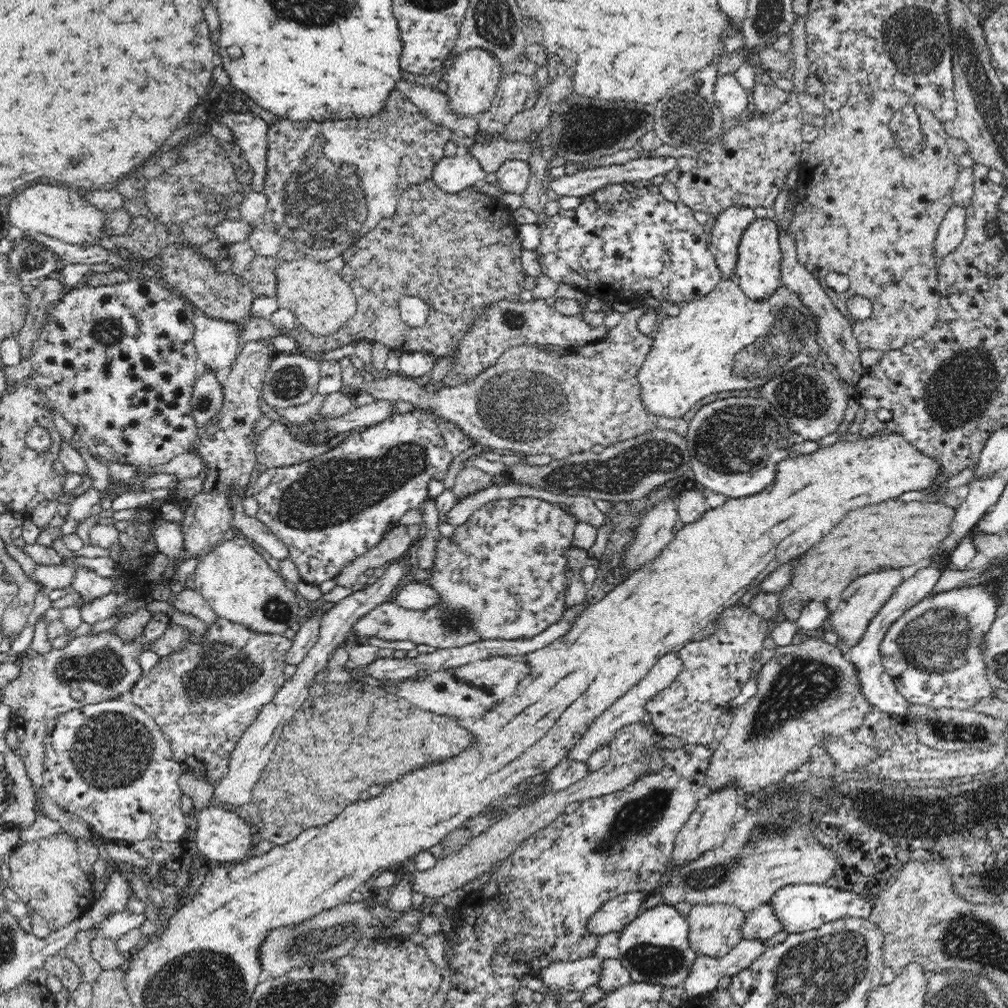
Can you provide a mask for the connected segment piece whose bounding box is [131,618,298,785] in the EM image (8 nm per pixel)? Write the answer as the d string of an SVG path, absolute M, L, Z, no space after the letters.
M222 618L208 626L204 636L191 636L184 651L157 659L158 664L146 672L146 677L133 686L131 693L133 703L158 723L182 772L193 772L213 785L228 774L232 752L243 732L258 718L263 706L270 703L292 678L298 666L286 660L292 641L283 635L256 633Z

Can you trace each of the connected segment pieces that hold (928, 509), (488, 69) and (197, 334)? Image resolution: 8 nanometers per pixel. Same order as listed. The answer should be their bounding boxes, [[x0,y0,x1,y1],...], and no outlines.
[[779,502,955,622],[444,48,503,117],[191,313,239,372]]

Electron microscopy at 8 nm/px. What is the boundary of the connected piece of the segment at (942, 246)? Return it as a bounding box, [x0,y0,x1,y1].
[933,205,966,258]

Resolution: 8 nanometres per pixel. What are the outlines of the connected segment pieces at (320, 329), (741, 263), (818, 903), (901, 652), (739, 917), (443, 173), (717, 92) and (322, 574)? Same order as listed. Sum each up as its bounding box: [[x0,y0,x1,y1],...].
[[274,256,357,336],[735,218,781,300],[769,885,874,934],[880,580,1002,709],[687,904,746,958],[431,151,487,194],[713,73,752,119],[248,410,473,585]]

